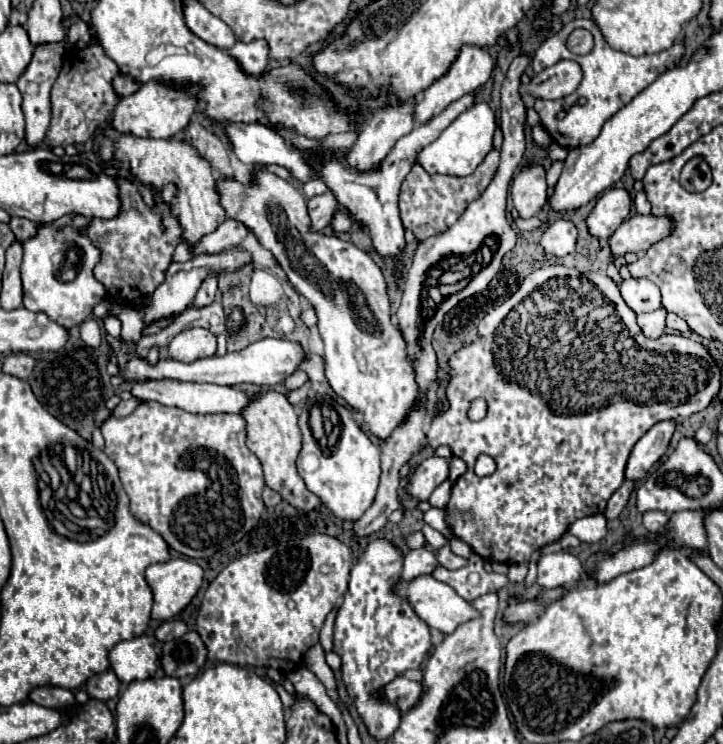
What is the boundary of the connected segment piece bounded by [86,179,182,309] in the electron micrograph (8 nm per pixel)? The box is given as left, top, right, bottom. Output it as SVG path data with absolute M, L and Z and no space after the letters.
M118 179L122 211L118 217L106 219L92 219L88 227L88 237L94 241L96 247L102 249L102 261L96 265L94 275L100 283L104 283L108 291L108 299L126 303L136 309L144 309L150 301L152 291L164 281L164 273L172 261L172 253L180 243L180 223L170 213L168 201L174 197L174 187L164 187L160 193L154 191L156 207L146 207L136 185L124 179Z

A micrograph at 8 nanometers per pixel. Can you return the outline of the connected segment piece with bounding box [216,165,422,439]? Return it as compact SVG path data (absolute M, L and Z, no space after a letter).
M264 165L254 167L254 179L250 183L240 183L234 177L222 177L216 181L216 195L226 211L226 217L242 221L252 229L258 241L272 251L278 259L280 267L288 275L292 287L310 301L318 317L318 329L324 339L326 351L326 377L338 397L342 397L352 409L358 409L364 415L364 421L370 427L370 433L378 439L386 439L414 409L420 399L420 389L416 385L416 375L406 357L406 343L402 333L390 319L388 307L388 293L386 281L380 267L372 261L372 257L360 251L356 245L338 239L336 235L312 233L308 231L310 219L306 213L306 199L304 195L288 181L280 179L278 175L266 171Z

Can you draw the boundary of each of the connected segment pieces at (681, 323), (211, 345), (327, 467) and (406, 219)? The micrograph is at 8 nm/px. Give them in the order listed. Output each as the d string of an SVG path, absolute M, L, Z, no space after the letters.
M667 313L666 318L666 327L669 329L677 330L680 333L684 334L690 330L687 323L678 315L674 315L674 313Z
M202 327L178 333L168 345L168 355L182 363L192 363L202 357L212 357L214 353L216 353L216 335Z
M306 401L302 405L302 413L298 419L300 431L304 435L302 449L296 461L298 473L304 479L306 487L322 499L322 503L344 521L358 521L364 511L372 505L380 481L380 449L368 439L368 435L360 429L360 425L352 417L352 409L338 403L338 415L340 415L340 435L338 441L330 451L324 451L320 443L314 439L312 429L308 425L308 411L310 403Z
M496 129L494 133L494 147L484 157L484 161L476 167L476 171L468 177L448 177L448 175L430 175L422 169L422 165L412 167L412 171L406 175L400 187L400 219L404 229L410 229L418 241L424 241L428 237L446 233L448 227L452 227L458 217L464 213L464 209L482 195L482 191L490 185L498 163L500 163L500 147L502 147L502 133Z

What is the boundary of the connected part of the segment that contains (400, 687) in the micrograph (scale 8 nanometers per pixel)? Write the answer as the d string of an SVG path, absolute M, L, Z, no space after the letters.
M396 677L384 689L384 695L394 705L398 705L402 713L408 713L408 709L412 709L416 701L420 701L420 693L424 693L424 687L420 685L420 681L410 681L406 677Z

